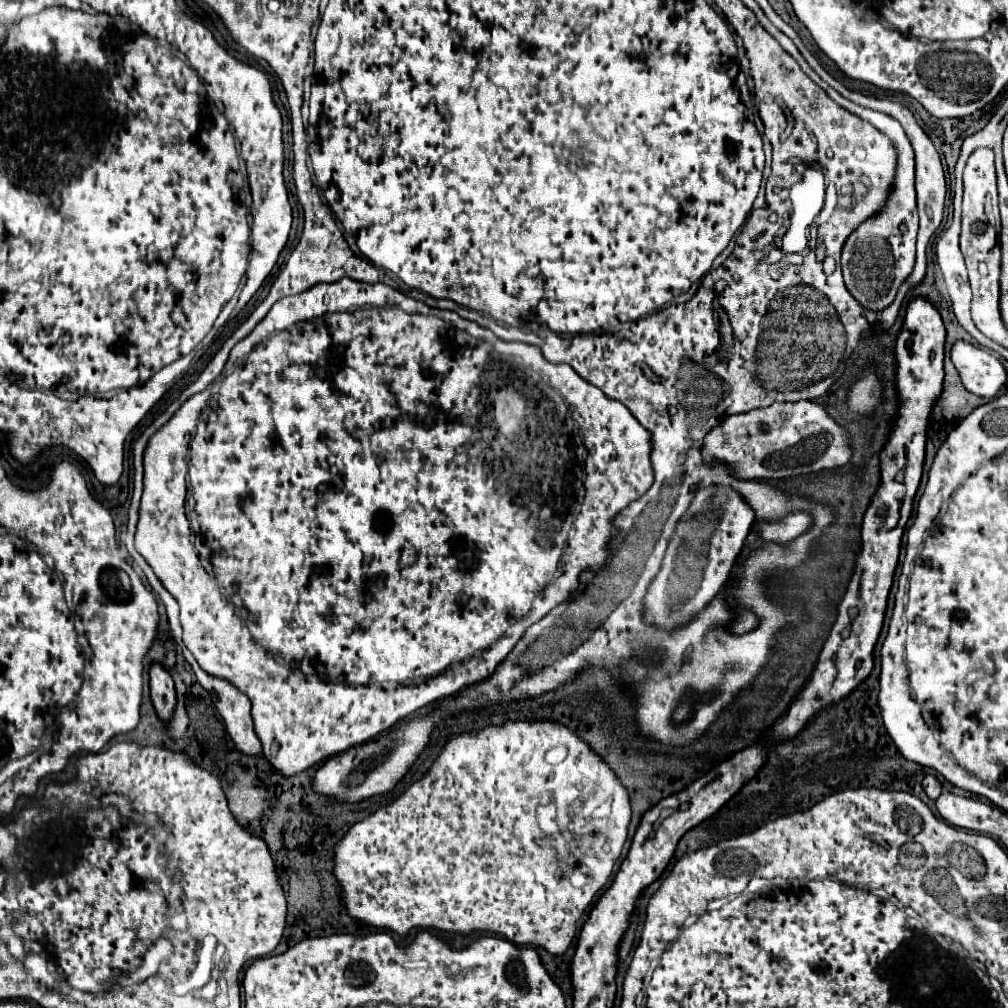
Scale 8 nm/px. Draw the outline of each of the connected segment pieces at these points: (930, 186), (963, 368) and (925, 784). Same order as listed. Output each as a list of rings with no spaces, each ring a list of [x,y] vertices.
[[[912,124],[912,128],[904,128],[906,136],[910,138],[910,144],[916,152],[916,192],[918,192],[918,214],[920,214],[920,230],[918,230],[918,240],[920,232],[926,230],[938,230],[942,224],[942,214],[944,214],[944,196],[946,196],[946,180],[944,180],[944,170],[940,162],[940,154],[934,148],[932,140],[926,136],[926,132],[918,126]]]
[[[956,342],[952,348],[952,362],[968,392],[984,398],[994,398],[1006,384],[1006,370],[1002,362],[984,348],[968,342]]]
[[[926,776],[922,780],[922,788],[928,794],[928,798],[932,798],[932,800],[936,800],[940,796],[940,792],[942,792],[942,784],[934,776]]]

